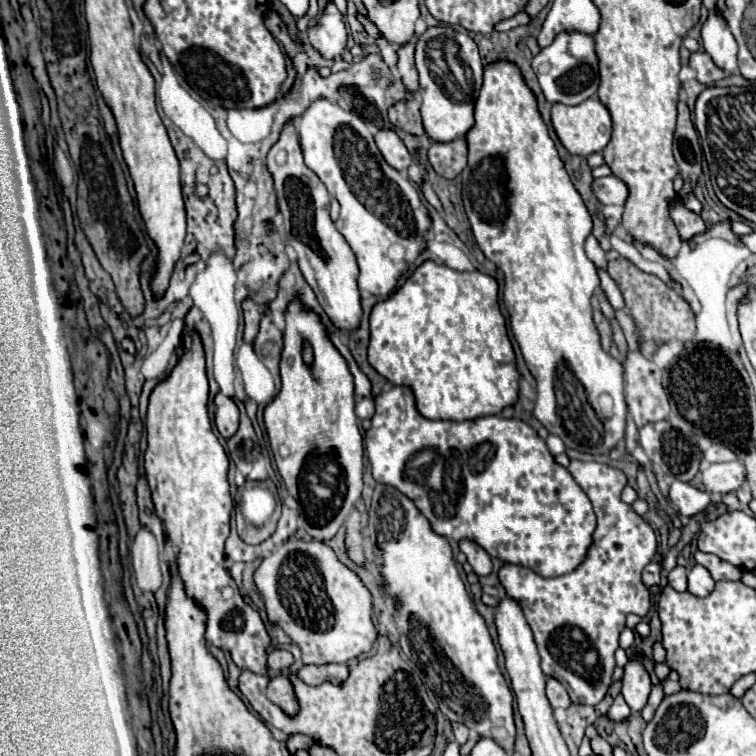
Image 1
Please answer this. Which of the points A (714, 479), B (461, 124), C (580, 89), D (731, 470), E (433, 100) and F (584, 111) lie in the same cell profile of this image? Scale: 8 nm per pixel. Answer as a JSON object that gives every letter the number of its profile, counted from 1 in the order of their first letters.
{"A":1,"B":2,"C":3,"D":1,"E":2,"F":4}

